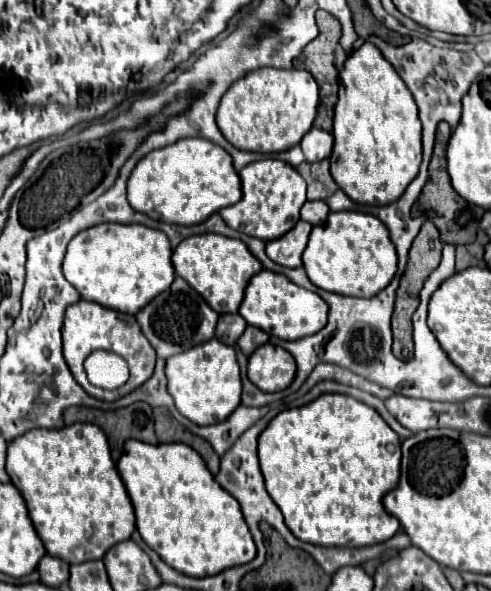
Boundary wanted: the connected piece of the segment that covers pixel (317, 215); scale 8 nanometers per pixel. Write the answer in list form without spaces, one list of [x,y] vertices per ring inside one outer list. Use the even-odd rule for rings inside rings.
[[[305,201],[301,207],[301,219],[311,225],[325,223],[327,215],[329,215],[329,207],[325,201]]]

